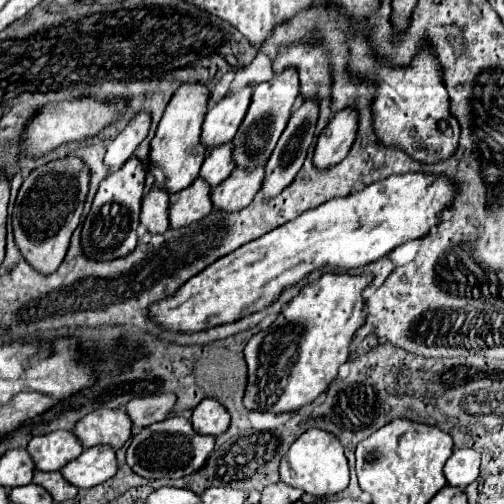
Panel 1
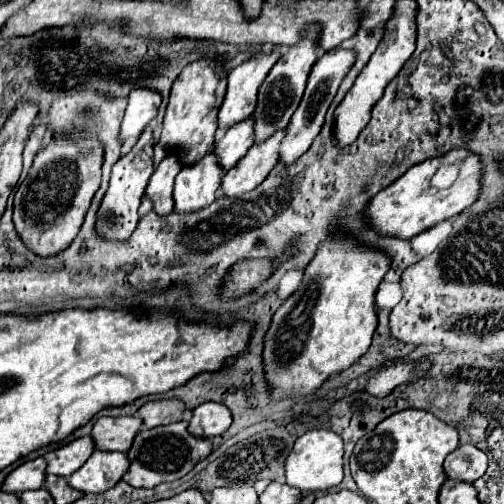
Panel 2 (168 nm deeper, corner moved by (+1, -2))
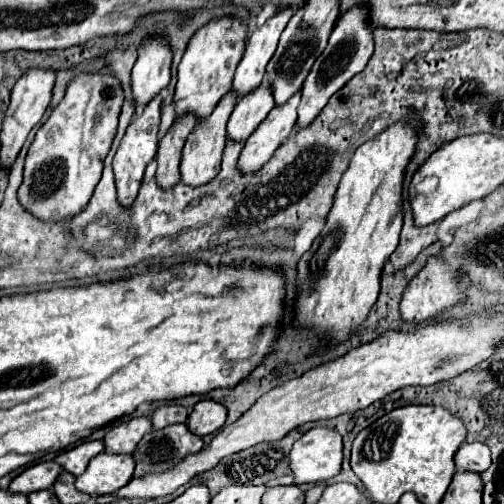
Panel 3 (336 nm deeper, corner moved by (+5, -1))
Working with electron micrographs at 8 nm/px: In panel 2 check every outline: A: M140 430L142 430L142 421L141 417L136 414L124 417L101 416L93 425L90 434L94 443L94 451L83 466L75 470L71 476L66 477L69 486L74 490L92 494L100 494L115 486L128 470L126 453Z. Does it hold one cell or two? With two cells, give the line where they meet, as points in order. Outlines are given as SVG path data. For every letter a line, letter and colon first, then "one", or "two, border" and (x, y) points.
A: two, border (94, 450), (115, 450), (125, 453)

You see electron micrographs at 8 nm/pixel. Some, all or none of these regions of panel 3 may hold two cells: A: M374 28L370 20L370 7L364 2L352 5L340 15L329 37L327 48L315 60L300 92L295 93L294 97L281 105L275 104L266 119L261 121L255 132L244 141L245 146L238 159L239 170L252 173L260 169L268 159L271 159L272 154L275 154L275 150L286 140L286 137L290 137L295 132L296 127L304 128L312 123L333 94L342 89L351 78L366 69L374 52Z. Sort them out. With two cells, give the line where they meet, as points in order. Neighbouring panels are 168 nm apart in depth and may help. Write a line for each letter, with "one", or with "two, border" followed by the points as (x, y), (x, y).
A: two, border (300, 91), (295, 122), (297, 126)

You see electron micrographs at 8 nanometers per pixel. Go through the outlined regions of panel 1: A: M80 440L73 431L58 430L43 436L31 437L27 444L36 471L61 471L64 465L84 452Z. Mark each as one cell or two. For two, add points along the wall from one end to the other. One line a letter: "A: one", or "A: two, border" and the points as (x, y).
A: one

